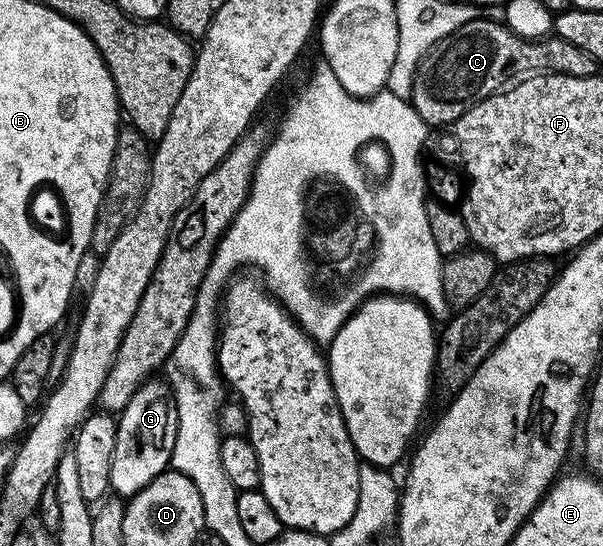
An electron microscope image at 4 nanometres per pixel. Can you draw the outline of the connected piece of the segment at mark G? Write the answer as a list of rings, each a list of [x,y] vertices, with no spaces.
[[[150,378],[127,401],[125,408],[116,416],[115,453],[111,457],[111,477],[109,485],[114,496],[128,497],[139,493],[151,480],[159,477],[173,462],[175,437],[177,436],[177,406],[171,394],[168,382]]]

